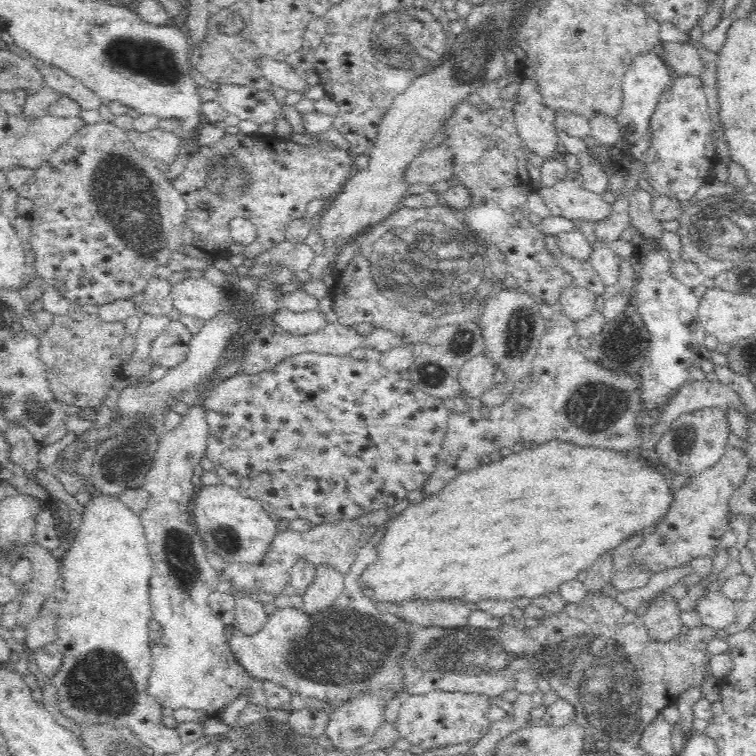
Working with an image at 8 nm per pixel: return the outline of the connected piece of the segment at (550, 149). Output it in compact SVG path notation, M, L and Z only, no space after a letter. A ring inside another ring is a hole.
M522 77L514 99L514 124L526 148L545 159L556 157L562 147L554 122L555 110L544 103L544 93L538 85L538 77Z

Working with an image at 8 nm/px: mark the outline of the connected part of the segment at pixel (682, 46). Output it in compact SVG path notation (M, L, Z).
M661 40L662 61L668 66L673 76L694 73L697 75L704 72L703 63L694 47L686 40L680 42L668 42Z

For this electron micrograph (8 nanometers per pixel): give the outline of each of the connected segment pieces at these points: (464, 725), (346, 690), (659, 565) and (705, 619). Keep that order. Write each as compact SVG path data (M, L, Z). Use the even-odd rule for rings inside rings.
M429 690L427 693L403 697L397 716L398 729L402 738L422 750L433 750L453 744L474 744L488 734L492 728L490 708L494 698L490 692L482 691L441 691Z
M384 525L381 529L358 550L352 566L346 574L346 590L342 598L332 602L332 606L326 608L326 616L322 610L308 614L304 607L296 608L292 604L276 607L272 614L267 614L264 624L251 633L246 633L236 624L228 625L230 632L225 637L228 642L230 653L252 676L269 680L276 684L287 686L292 692L298 692L303 698L308 695L336 702L338 699L346 700L359 695L360 693L376 693L382 697L390 698L396 695L399 689L399 678L402 674L395 664L400 662L400 654L404 652L407 634L412 628L410 623L403 622L393 614L382 614L374 608L368 598L362 596L360 588L356 586L356 576L360 570L372 560L376 560L374 546L380 540L380 534L383 533Z
M726 444L716 464L690 477L681 488L672 492L674 496L664 518L660 519L656 530L645 535L642 546L634 552L633 560L650 565L656 575L662 575L666 567L690 563L694 557L713 556L714 546L729 528L726 514L730 495L742 482L748 469L748 454L734 444Z
M709 590L697 599L695 611L702 624L714 630L722 630L734 618L733 600L730 600L721 590Z

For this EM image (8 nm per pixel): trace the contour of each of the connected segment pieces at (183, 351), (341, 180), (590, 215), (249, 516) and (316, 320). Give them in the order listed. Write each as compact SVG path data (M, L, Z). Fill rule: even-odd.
M180 319L171 320L150 343L149 360L164 369L174 369L188 355L192 331Z
M224 132L221 139L212 147L195 149L184 170L172 180L173 187L185 195L190 211L182 231L182 243L202 248L212 258L227 258L233 254L240 254L247 259L271 249L286 240L285 232L288 223L304 215L310 201L314 198L322 198L327 202L335 196L352 175L353 160L351 154L334 144L322 148L306 148L304 145L294 144L291 140L277 135ZM237 216L249 219L256 226L257 237L252 243L241 244L230 237L228 222Z
M566 170L564 178L549 187L539 187L537 193L544 199L549 214L568 219L578 228L582 222L595 226L598 222L606 221L612 216L612 205L604 200L604 196L583 186L583 177L576 170Z
M210 484L196 489L191 500L190 514L202 544L218 552L222 558L257 563L270 539L277 533L276 519L264 510L251 495L239 490L238 484Z
M286 308L279 309L274 318L275 323L288 334L308 334L327 324L325 314L320 310L312 312L292 312Z

